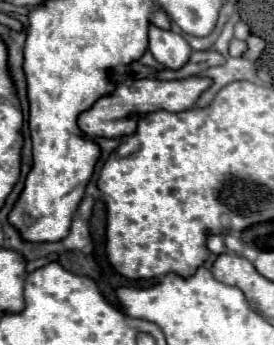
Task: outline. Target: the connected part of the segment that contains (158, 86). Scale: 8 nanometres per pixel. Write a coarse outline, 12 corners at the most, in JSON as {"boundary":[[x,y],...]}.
{"boundary":[[206,77],[120,83],[80,113],[90,137],[136,131],[128,113],[186,111]]}

